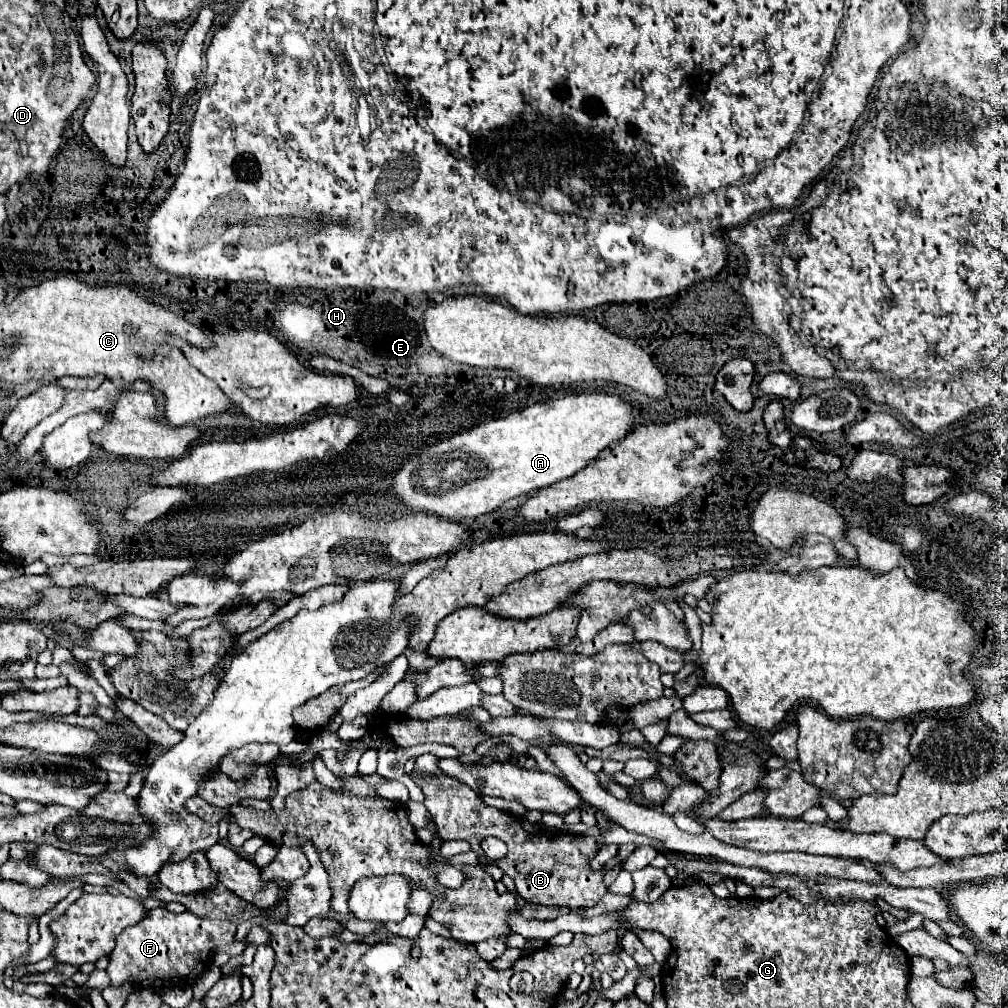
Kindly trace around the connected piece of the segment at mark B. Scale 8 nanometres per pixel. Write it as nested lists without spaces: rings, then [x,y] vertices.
[[[436,755],[416,757],[412,779],[422,789],[424,805],[434,817],[438,835],[442,839],[464,839],[480,857],[480,841],[488,835],[494,835],[508,845],[506,857],[493,863],[514,879],[520,897],[526,897],[528,901],[540,905],[568,907],[594,907],[598,899],[604,897],[604,875],[606,871],[616,869],[620,865],[620,859],[614,857],[612,861],[608,861],[606,867],[592,869],[590,859],[596,857],[598,851],[598,843],[594,837],[574,835],[562,829],[550,829],[542,823],[530,823],[526,817],[504,813],[484,805],[478,793],[474,793],[468,785],[462,785],[462,781],[454,777],[442,777],[442,773],[438,773]]]

